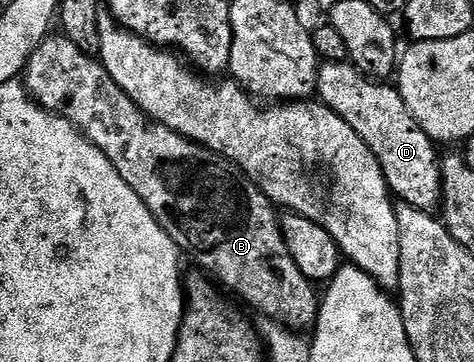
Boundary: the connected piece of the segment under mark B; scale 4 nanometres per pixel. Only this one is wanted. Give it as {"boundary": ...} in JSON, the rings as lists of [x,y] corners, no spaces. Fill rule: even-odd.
{"boundary":[[[49,34],[40,43],[38,48],[34,50],[34,54],[28,59],[27,68],[22,73],[22,83],[28,89],[29,96],[37,104],[42,105],[47,112],[55,112],[58,116],[65,116],[91,144],[98,146],[98,150],[102,150],[102,154],[106,154],[106,158],[110,158],[114,170],[118,170],[118,174],[122,174],[122,178],[126,178],[126,184],[130,186],[130,190],[134,190],[134,194],[138,194],[138,198],[142,198],[142,202],[148,207],[150,214],[162,226],[162,230],[166,230],[166,234],[170,234],[170,238],[180,248],[181,253],[188,255],[189,252],[205,268],[201,268],[205,273],[215,277],[225,289],[228,287],[230,291],[237,292],[246,303],[253,304],[262,315],[268,316],[264,318],[267,318],[269,321],[275,322],[289,330],[311,329],[315,325],[320,314],[321,301],[317,285],[313,281],[308,280],[306,274],[302,274],[302,270],[298,268],[298,262],[294,260],[284,241],[282,220],[279,215],[276,217],[277,209],[272,201],[266,198],[266,194],[262,194],[260,187],[249,176],[245,176],[239,168],[233,166],[229,160],[222,158],[217,152],[212,152],[209,148],[203,148],[202,145],[195,144],[194,141],[188,140],[185,136],[178,135],[174,130],[156,123],[155,120],[148,119],[144,115],[143,110],[124,93],[122,86],[118,86],[118,82],[114,82],[114,78],[110,78],[110,74],[106,74],[106,70],[100,65],[97,57],[88,56],[82,50],[78,50],[78,46],[74,46],[74,42],[67,40],[63,34]]]}

